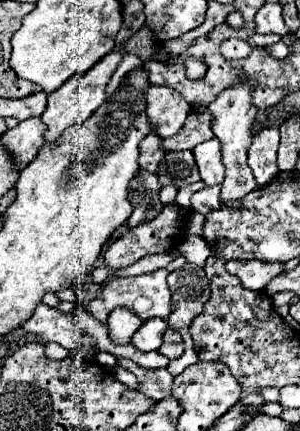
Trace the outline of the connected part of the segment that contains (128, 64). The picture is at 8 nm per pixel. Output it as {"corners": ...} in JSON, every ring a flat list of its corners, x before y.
{"corners":[[133,53,126,54,117,69,112,73,112,77,110,77,108,85,106,85,106,91,114,93,118,89,118,85,120,85,120,79,123,79,130,71,142,64,143,61,137,55]]}

